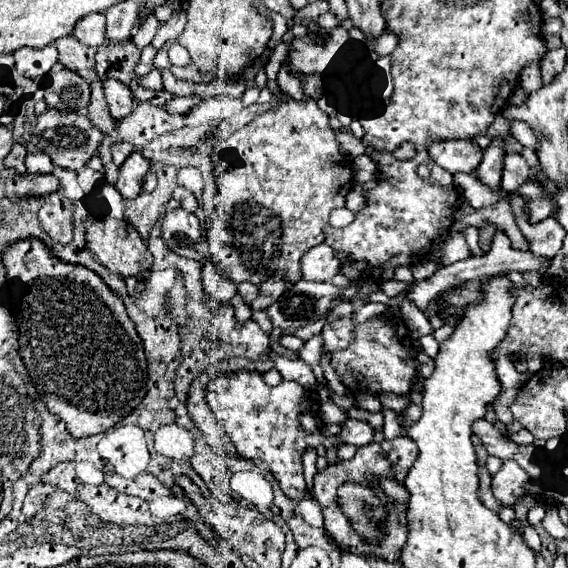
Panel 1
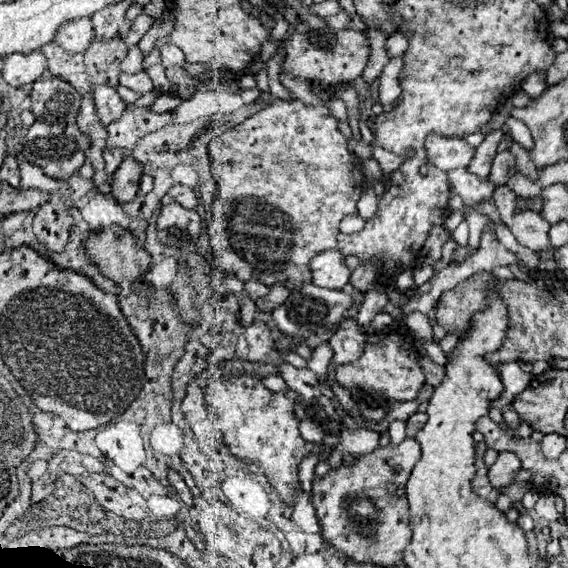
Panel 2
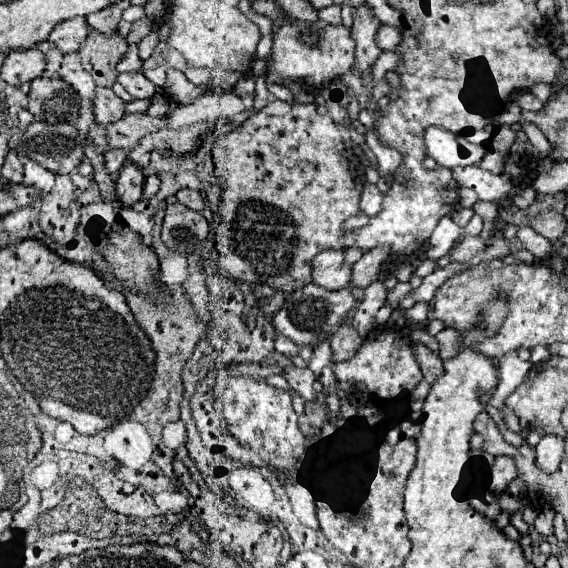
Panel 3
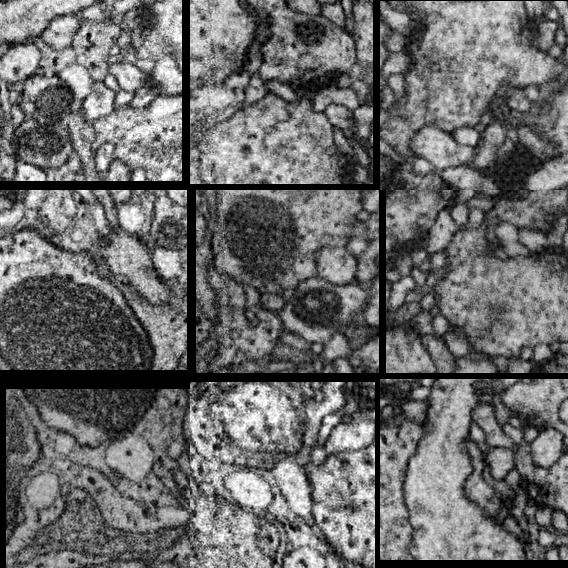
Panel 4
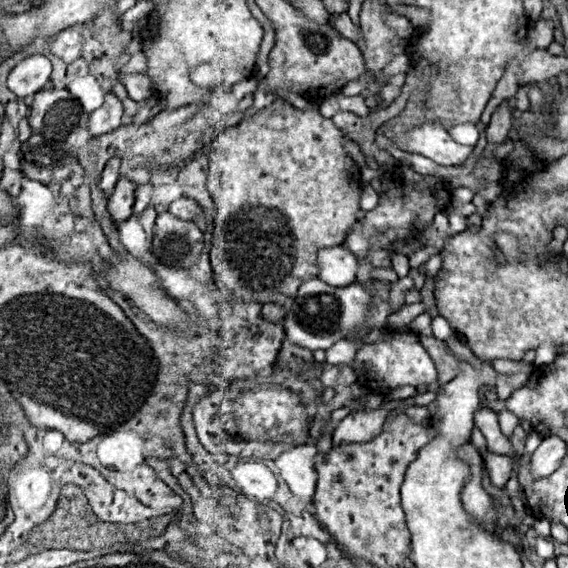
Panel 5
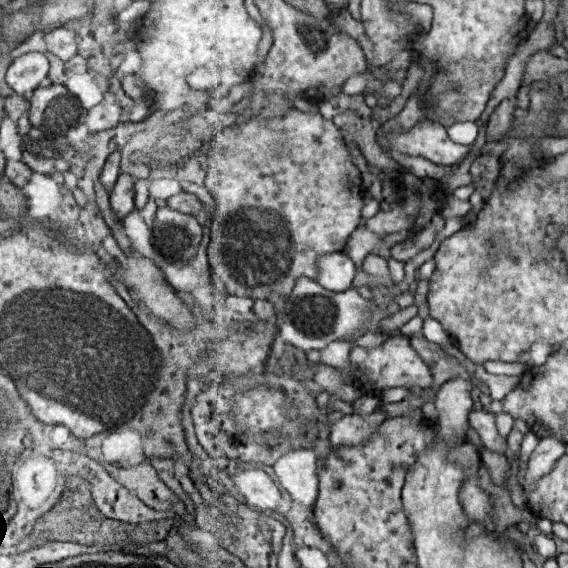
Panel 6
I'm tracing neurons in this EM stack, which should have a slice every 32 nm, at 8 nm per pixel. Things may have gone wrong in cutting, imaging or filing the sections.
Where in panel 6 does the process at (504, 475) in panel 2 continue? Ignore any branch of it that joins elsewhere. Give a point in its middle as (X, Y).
(497, 463)

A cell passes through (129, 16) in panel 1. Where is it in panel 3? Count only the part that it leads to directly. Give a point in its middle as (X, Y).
(106, 21)

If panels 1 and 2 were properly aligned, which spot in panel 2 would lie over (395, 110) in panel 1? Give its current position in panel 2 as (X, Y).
(401, 114)

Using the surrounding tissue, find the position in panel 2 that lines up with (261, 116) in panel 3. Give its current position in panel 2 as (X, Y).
(262, 115)

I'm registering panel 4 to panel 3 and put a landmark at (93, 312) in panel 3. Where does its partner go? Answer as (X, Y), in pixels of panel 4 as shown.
(89, 302)

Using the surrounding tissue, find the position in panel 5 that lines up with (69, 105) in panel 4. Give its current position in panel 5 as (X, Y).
(78, 118)

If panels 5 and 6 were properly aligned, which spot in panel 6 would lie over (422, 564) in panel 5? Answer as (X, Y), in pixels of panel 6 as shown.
(424, 567)

